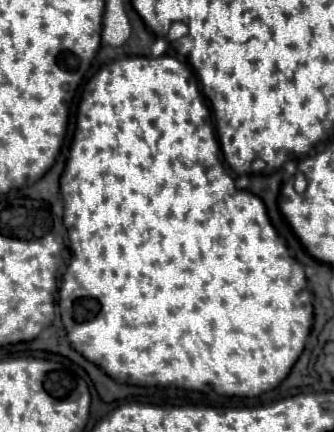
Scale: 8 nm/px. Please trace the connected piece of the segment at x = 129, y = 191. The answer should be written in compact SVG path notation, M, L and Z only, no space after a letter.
M162 55L158 59L126 56L98 71L86 83L76 113L76 131L70 147L70 157L60 177L64 225L68 231L72 259L60 281L58 309L66 339L72 349L76 349L118 383L136 387L174 385L188 391L214 391L226 397L258 397L260 393L274 389L290 373L292 365L300 357L312 327L312 293L308 291L304 267L288 255L288 247L276 235L266 215L264 203L256 195L238 191L234 187L234 179L226 173L226 167L220 159L218 141L208 123L208 115L210 111L198 89L196 75L172 55Z

